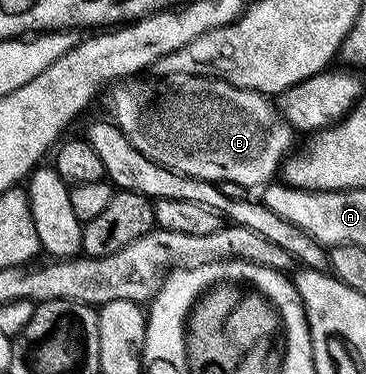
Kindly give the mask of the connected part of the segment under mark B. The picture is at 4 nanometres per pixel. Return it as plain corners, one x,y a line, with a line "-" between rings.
173,75
155,79
148,83
123,81
110,88
111,96
107,99
110,118
123,130
125,137
129,137
133,149
145,153
145,157
157,161
157,165
165,169
210,183
236,183
248,189
259,189
278,176
275,174
291,147
293,128
283,120
278,106
268,96
208,75

